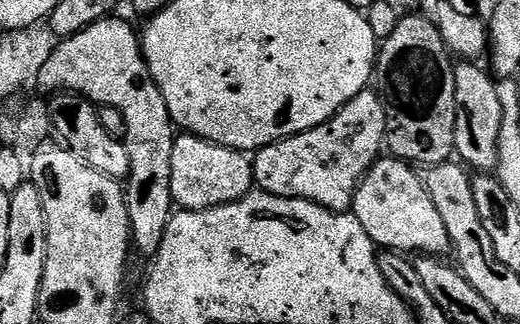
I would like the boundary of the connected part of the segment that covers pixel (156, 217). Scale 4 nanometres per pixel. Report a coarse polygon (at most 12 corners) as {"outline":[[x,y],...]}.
{"outline":[[109,16],[42,65],[57,91],[118,108],[131,245],[174,213],[176,134],[139,33]]}

